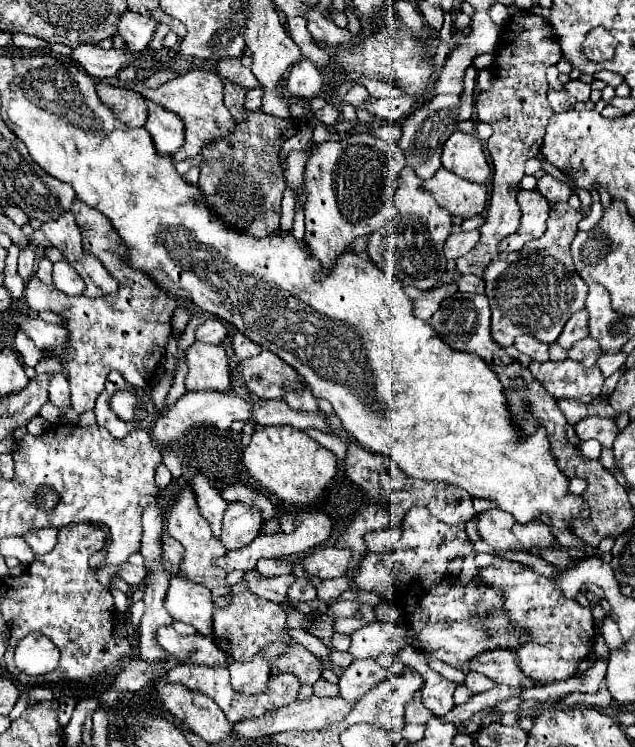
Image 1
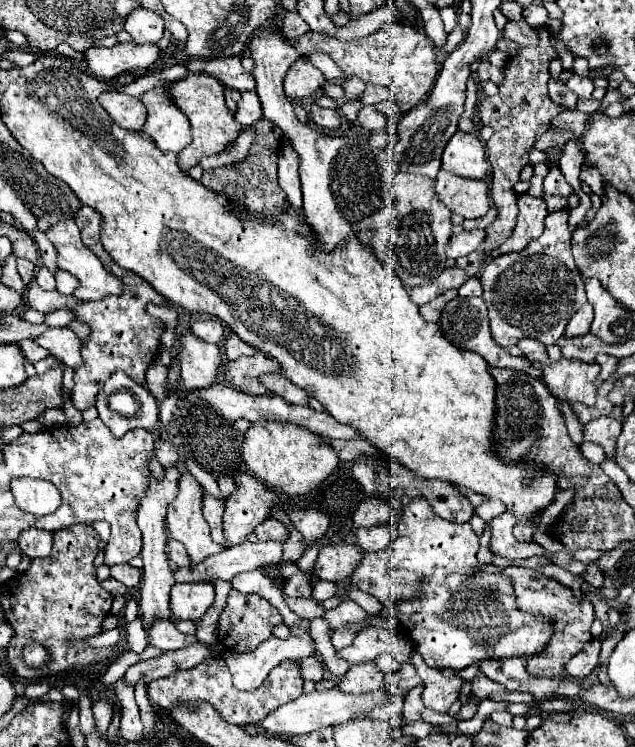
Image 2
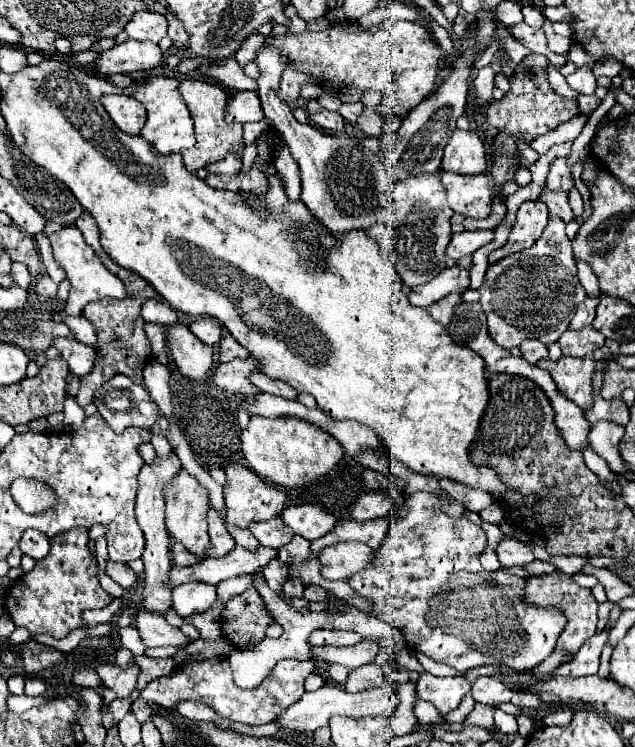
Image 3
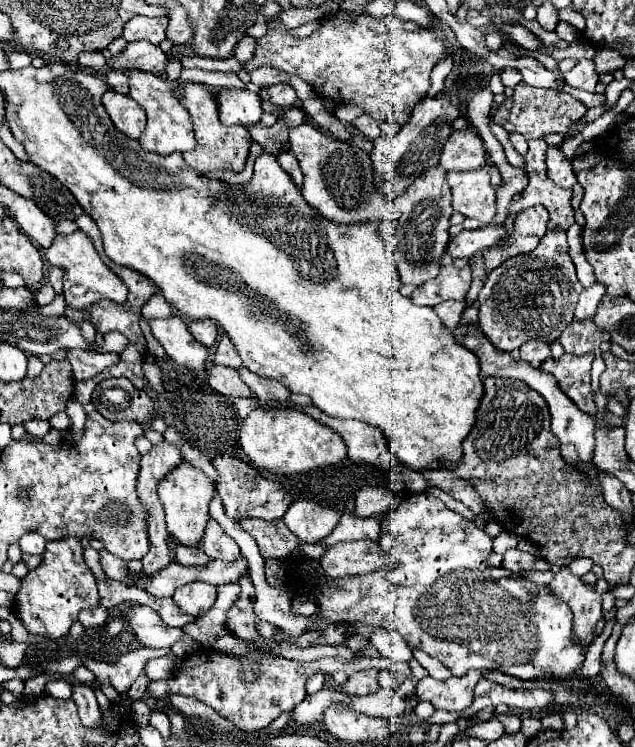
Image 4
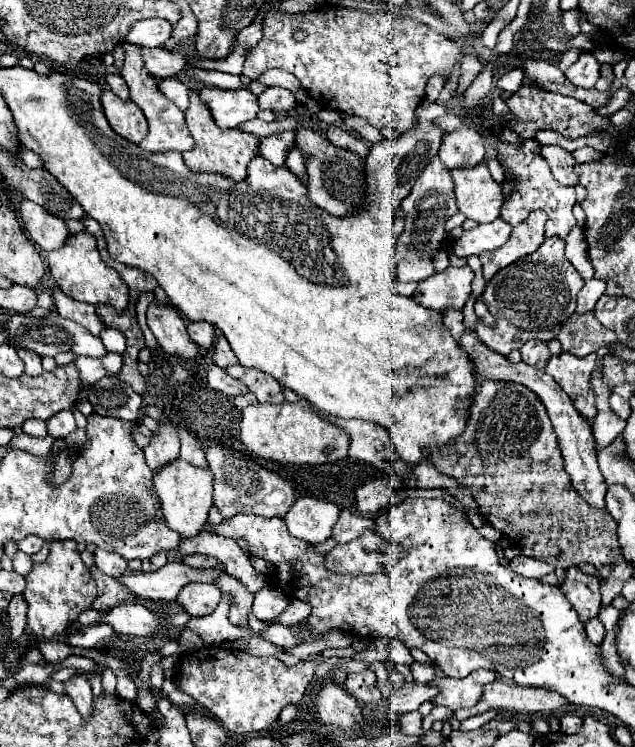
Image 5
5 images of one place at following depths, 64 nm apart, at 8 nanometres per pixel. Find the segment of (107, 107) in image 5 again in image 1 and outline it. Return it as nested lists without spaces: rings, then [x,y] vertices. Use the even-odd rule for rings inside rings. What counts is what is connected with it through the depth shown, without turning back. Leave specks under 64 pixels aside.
[[[104,82],[96,86],[96,92],[104,104],[112,106],[118,112],[122,122],[130,126],[144,126],[148,118],[148,108],[146,108],[146,98],[142,94],[128,88],[110,86]]]

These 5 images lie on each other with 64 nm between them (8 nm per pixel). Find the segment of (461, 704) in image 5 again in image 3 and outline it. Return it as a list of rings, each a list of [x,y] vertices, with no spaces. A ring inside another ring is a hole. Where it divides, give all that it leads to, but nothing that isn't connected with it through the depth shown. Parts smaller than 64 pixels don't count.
[[[424,670],[418,678],[418,696],[426,702],[432,702],[442,716],[454,710],[468,690],[470,684],[462,676],[440,678]]]

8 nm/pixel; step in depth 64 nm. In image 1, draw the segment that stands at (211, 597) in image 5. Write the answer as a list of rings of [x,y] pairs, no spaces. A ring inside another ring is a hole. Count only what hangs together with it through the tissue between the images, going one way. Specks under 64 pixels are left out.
[[[174,576],[170,578],[170,586],[164,598],[164,608],[174,620],[186,622],[196,628],[200,636],[212,636],[212,602],[210,590],[200,584]]]

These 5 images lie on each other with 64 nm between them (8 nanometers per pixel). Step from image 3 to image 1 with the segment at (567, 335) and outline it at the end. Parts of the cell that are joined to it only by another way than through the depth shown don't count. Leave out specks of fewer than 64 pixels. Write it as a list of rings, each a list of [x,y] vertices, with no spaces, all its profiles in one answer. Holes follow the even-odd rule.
[[[590,336],[584,338],[582,342],[578,342],[578,346],[572,346],[572,348],[568,350],[568,356],[570,356],[572,360],[582,362],[586,368],[592,368],[592,366],[596,364],[596,360],[598,360],[600,354],[602,354],[602,348],[600,348],[598,342],[594,342]]]

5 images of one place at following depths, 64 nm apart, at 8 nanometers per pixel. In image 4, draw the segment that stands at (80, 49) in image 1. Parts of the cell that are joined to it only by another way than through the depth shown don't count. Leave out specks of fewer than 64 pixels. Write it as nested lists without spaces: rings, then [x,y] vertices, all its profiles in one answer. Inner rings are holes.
[[[146,40],[128,42],[118,56],[110,56],[106,60],[108,68],[112,70],[124,70],[124,72],[144,70],[152,74],[162,72],[166,68],[166,62],[168,62],[168,54],[164,54],[160,46],[152,46]]]

